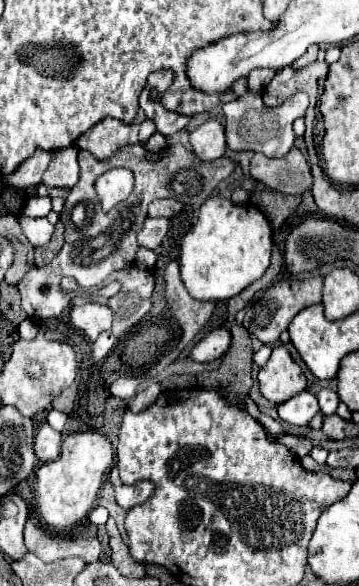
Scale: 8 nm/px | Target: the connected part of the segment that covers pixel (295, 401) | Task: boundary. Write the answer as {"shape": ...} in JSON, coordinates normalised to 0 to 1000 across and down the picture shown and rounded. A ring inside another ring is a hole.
{"shape":[[[858,666],[825,672],[819,679],[808,679],[802,686],[786,686],[774,693],[774,706],[791,720],[825,724],[825,727],[852,727],[875,706],[886,706],[886,683],[875,672],[864,672]]]}

